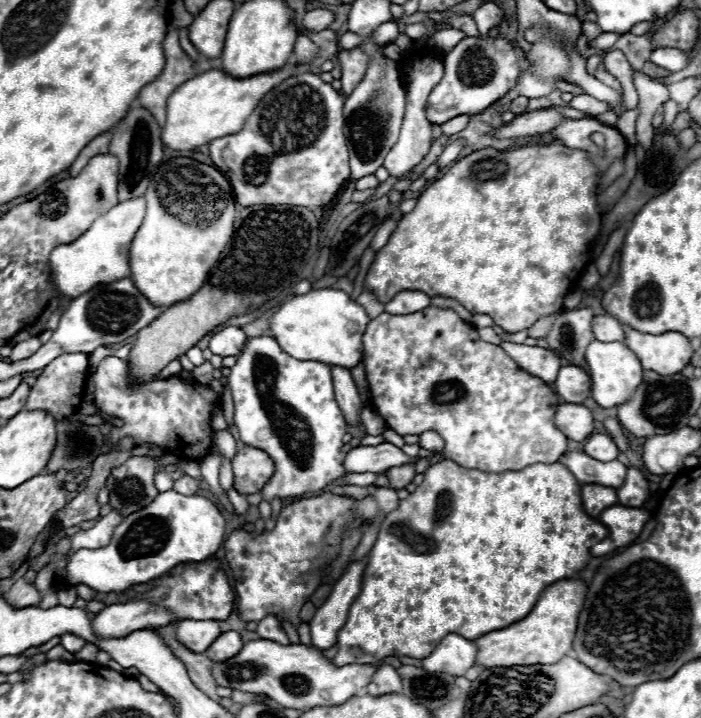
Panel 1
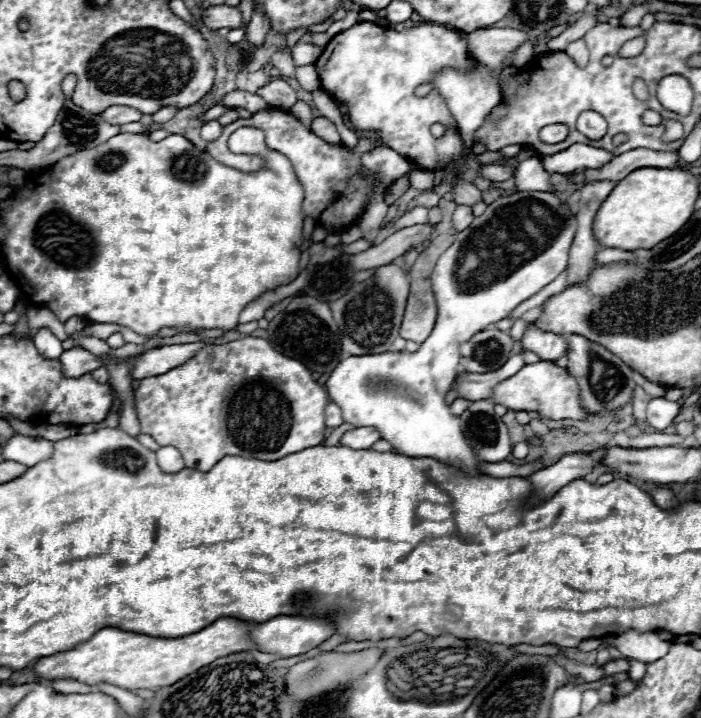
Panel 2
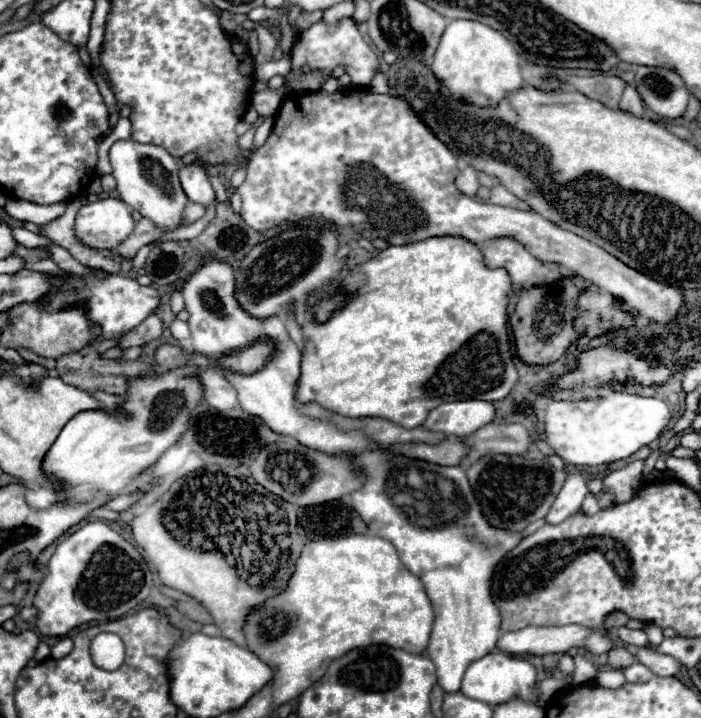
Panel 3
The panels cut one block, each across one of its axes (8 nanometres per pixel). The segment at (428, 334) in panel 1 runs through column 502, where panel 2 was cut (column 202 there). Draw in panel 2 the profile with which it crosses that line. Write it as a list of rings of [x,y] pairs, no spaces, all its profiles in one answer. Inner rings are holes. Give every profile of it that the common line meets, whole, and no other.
[[[242,338],[204,348],[186,364],[162,376],[140,380],[134,398],[142,434],[154,436],[160,446],[176,446],[186,466],[200,472],[208,472],[224,456],[278,460],[326,440],[326,424],[322,418],[322,410],[328,406],[326,390],[312,378],[312,372],[302,362],[286,358],[262,338]]]

